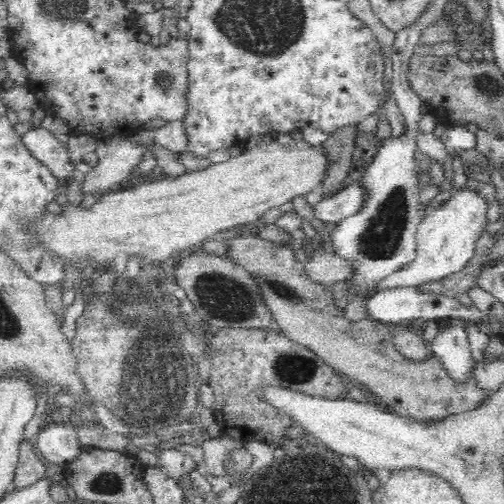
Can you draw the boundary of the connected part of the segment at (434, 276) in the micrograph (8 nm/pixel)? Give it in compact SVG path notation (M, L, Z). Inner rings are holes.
M464 187L462 192L452 195L450 200L442 202L442 206L430 211L422 219L416 234L417 252L414 262L382 278L376 286L378 291L402 286L417 287L426 282L442 280L463 270L470 263L470 259L475 256L477 241L489 223L488 210L491 203L486 195L482 195L481 188Z

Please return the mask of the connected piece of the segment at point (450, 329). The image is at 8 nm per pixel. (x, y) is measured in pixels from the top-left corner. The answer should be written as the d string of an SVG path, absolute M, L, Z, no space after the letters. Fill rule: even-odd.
M439 320L441 332L432 339L431 350L443 361L448 374L463 378L477 361L472 357L466 322L464 320Z

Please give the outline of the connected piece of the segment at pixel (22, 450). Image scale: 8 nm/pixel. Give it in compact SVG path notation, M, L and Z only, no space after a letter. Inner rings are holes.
M23 440L19 448L19 462L11 489L32 486L45 477L46 468L34 453L32 441Z

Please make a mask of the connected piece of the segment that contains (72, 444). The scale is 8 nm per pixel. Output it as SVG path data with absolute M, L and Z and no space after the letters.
M61 419L38 432L33 441L44 458L62 467L73 462L83 449L72 423Z

